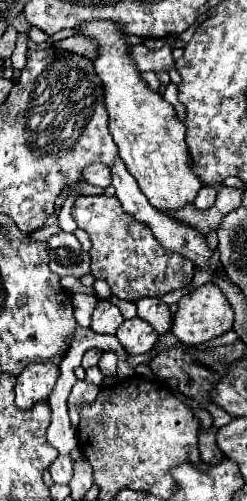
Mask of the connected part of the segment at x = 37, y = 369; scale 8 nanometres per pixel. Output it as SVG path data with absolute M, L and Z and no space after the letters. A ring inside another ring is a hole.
M52 363L28 365L16 381L16 407L32 409L36 403L46 401L60 377L60 369Z

